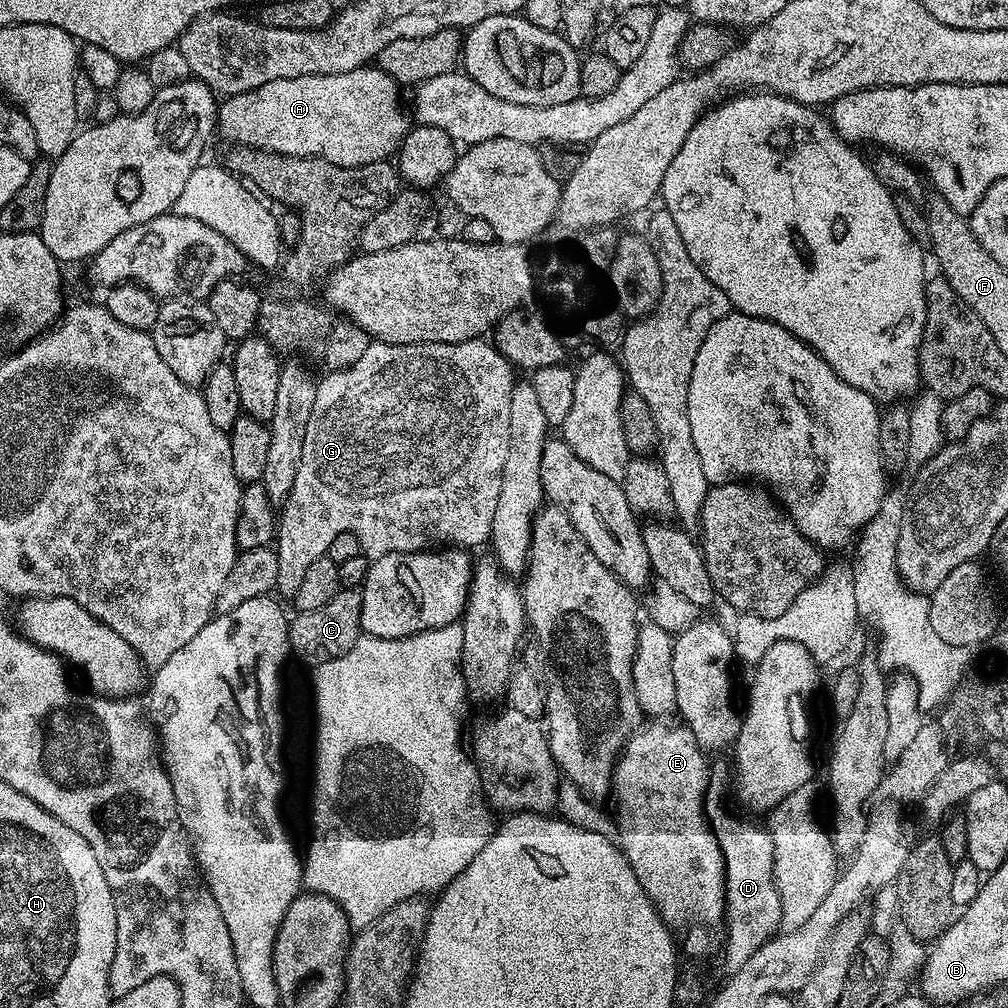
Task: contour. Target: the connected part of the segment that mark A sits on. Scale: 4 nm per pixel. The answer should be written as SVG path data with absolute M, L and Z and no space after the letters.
M365 66L358 70L346 70L346 74L314 74L313 76L303 76L302 78L282 78L278 82L266 82L254 90L246 90L237 96L221 99L219 101L219 104L221 103L220 112L218 104L218 111L215 113L216 127L219 135L222 134L226 139L232 140L228 142L236 146L254 148L262 152L277 152L287 156L317 156L326 162L334 162L334 166L353 168L354 166L362 166L370 162L388 160L399 153L400 146L404 143L404 138L410 131L410 116L409 113L408 116L404 113L404 108L400 105L399 91L401 89L398 87L396 79L375 66Z

